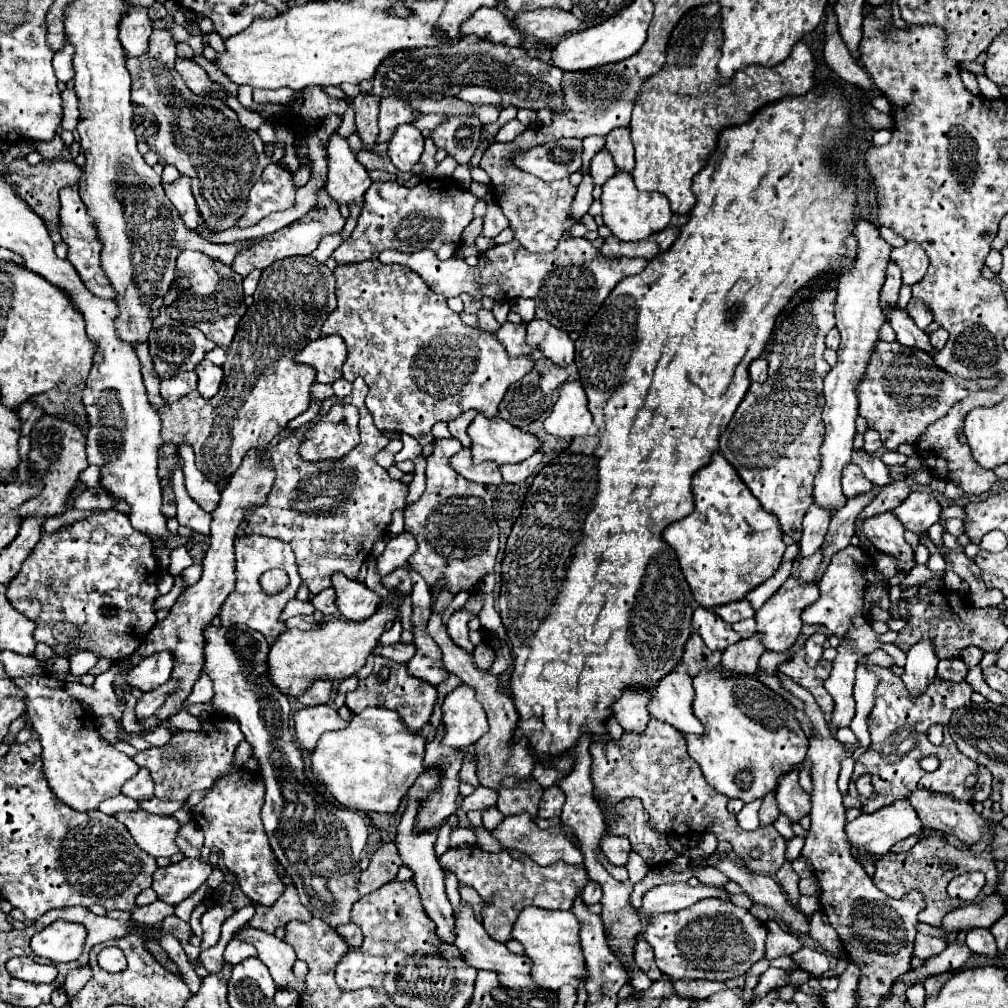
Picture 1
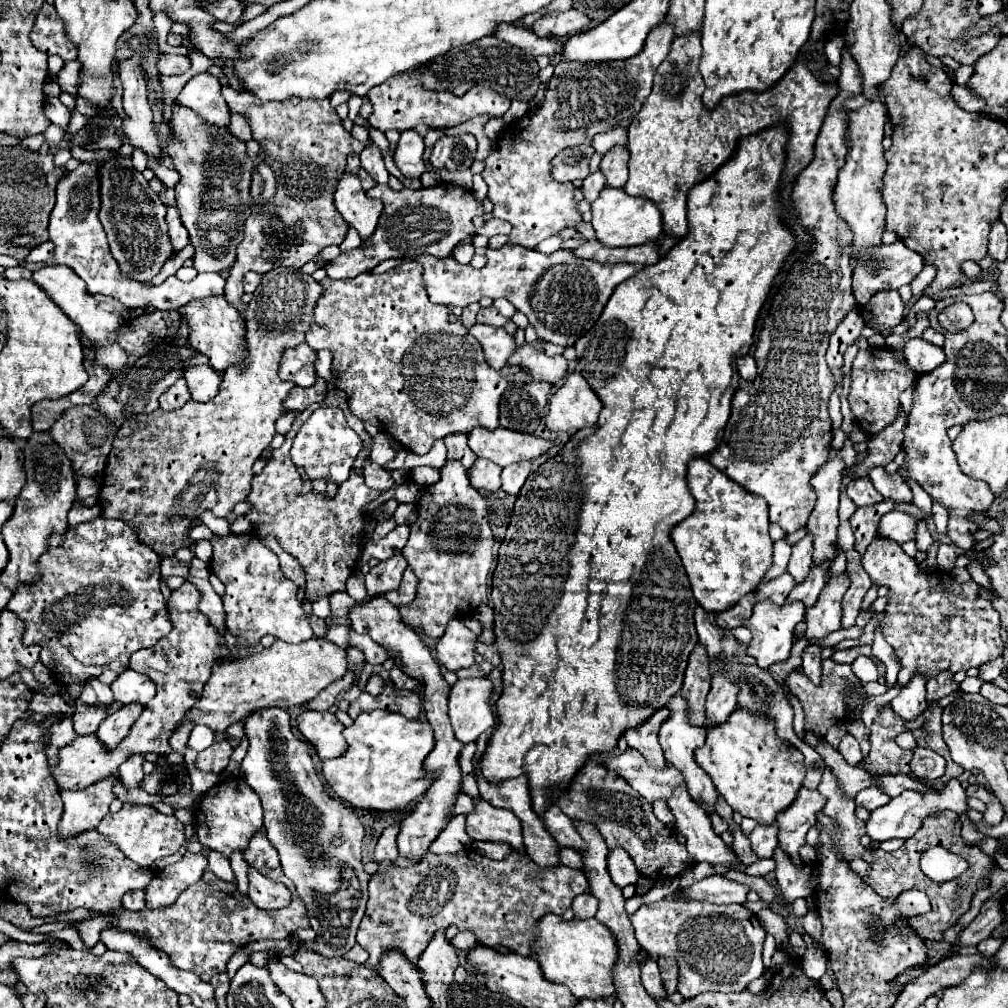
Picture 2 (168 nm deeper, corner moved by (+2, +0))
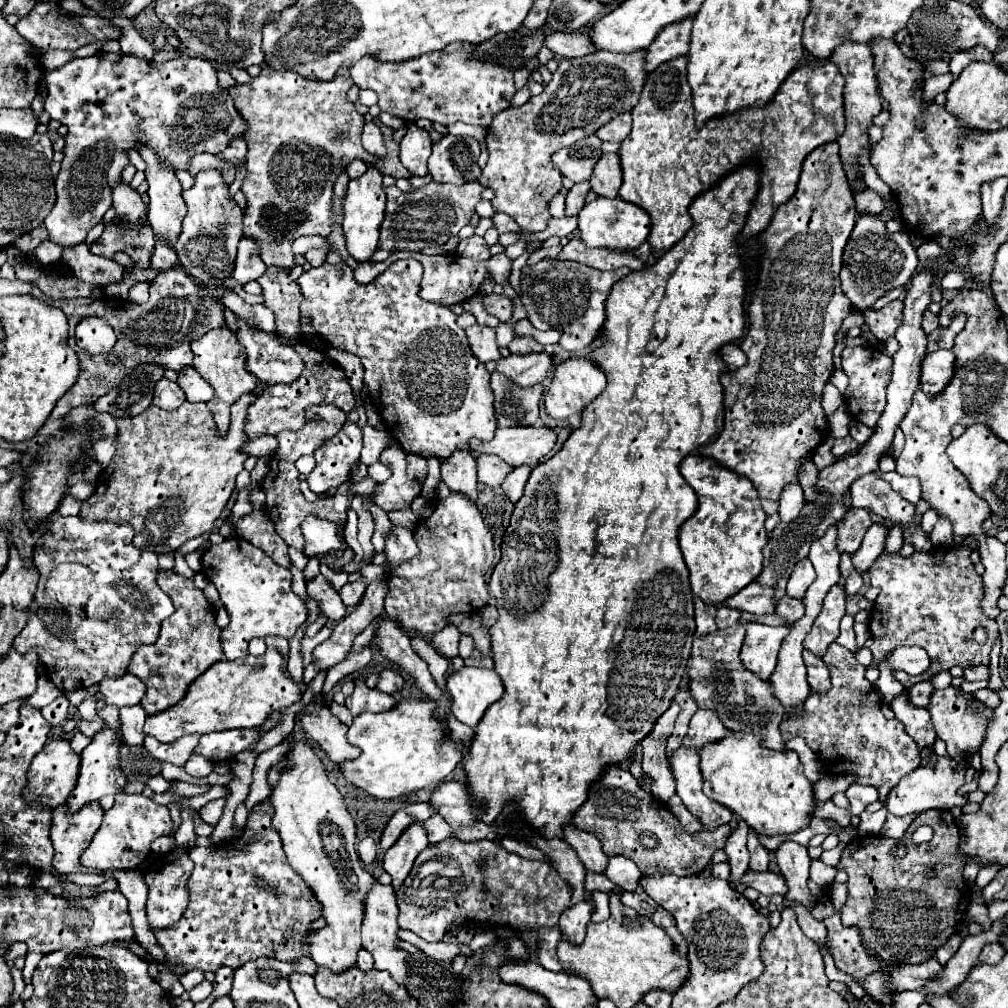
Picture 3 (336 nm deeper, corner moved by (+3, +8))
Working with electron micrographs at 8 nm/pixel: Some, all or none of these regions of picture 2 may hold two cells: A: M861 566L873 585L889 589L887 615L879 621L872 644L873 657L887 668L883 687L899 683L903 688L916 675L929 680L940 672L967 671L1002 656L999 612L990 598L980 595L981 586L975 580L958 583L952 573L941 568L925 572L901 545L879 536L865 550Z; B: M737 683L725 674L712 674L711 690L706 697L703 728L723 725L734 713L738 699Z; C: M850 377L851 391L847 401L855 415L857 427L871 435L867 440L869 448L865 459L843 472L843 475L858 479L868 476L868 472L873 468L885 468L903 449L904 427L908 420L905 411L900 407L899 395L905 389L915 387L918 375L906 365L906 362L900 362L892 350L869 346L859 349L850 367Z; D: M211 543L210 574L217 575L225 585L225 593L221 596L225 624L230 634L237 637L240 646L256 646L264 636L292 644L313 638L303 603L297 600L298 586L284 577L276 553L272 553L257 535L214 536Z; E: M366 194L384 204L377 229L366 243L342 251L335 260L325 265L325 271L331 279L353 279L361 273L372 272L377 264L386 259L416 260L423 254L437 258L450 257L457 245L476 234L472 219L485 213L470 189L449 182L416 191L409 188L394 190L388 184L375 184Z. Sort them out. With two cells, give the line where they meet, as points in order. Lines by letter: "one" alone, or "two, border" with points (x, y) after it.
A: two, border (878, 624), (884, 640), (900, 660), (898, 682)
B: one
C: two, border (900, 407), (897, 410), (895, 419), (871, 436)
D: one
E: one

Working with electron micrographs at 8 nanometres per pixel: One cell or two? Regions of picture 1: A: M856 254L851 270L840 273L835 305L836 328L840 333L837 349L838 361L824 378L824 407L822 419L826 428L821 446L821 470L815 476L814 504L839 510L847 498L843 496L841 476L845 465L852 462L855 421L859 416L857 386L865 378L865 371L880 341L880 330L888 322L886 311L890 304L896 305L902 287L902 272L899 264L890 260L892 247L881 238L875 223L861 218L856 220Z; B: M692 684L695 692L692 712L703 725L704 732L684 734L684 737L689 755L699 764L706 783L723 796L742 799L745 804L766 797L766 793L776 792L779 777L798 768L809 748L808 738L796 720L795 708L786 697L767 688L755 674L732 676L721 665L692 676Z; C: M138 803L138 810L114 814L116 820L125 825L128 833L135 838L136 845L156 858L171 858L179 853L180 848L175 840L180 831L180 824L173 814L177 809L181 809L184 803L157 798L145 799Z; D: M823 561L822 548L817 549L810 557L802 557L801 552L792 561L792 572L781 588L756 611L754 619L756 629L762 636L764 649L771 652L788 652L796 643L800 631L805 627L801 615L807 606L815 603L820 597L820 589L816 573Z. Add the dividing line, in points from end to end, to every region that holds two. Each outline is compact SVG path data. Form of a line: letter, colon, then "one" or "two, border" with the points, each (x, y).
A: two, border (889, 259), (886, 263), (885, 277), (879, 293), (879, 303), (885, 313)
B: one
C: two, border (139, 808), (154, 814), (172, 816)
D: two, border (802, 557), (799, 562), (798, 577), (804, 581), (815, 580)

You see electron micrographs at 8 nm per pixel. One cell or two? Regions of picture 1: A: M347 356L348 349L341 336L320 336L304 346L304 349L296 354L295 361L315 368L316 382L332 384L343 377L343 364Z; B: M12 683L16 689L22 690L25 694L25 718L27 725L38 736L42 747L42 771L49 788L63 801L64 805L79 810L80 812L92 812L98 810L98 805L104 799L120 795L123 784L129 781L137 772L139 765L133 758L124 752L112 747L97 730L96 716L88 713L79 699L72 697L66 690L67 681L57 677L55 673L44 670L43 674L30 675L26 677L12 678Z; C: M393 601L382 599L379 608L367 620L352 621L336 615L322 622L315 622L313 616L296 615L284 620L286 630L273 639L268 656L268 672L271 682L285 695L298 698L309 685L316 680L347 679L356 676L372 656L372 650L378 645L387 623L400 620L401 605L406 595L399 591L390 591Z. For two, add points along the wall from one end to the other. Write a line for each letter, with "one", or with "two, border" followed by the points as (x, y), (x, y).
A: one
B: one
C: two, border (318, 623), (315, 627), (307, 629), (286, 628)

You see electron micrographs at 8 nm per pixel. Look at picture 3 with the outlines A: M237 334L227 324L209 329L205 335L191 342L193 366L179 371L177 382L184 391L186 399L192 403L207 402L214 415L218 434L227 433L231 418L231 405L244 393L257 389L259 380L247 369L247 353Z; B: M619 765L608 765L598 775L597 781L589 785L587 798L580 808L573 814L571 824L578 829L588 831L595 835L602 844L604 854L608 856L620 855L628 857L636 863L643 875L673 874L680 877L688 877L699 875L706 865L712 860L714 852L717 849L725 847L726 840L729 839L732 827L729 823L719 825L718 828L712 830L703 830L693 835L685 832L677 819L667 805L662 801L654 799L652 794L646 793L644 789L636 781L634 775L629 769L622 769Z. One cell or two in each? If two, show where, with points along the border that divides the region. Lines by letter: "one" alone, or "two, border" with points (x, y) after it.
A: two, border (193, 365), (193, 368), (213, 388), (212, 397), (207, 402)
B: one

